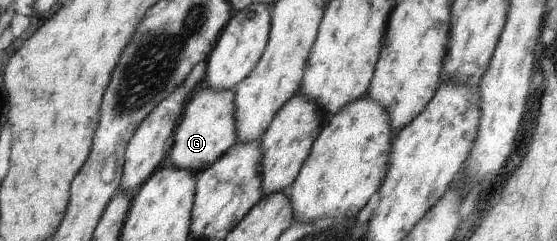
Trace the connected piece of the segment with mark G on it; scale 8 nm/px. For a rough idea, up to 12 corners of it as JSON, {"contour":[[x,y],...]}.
{"contour":[[199,90],[167,162],[205,171],[238,144],[234,90]]}

